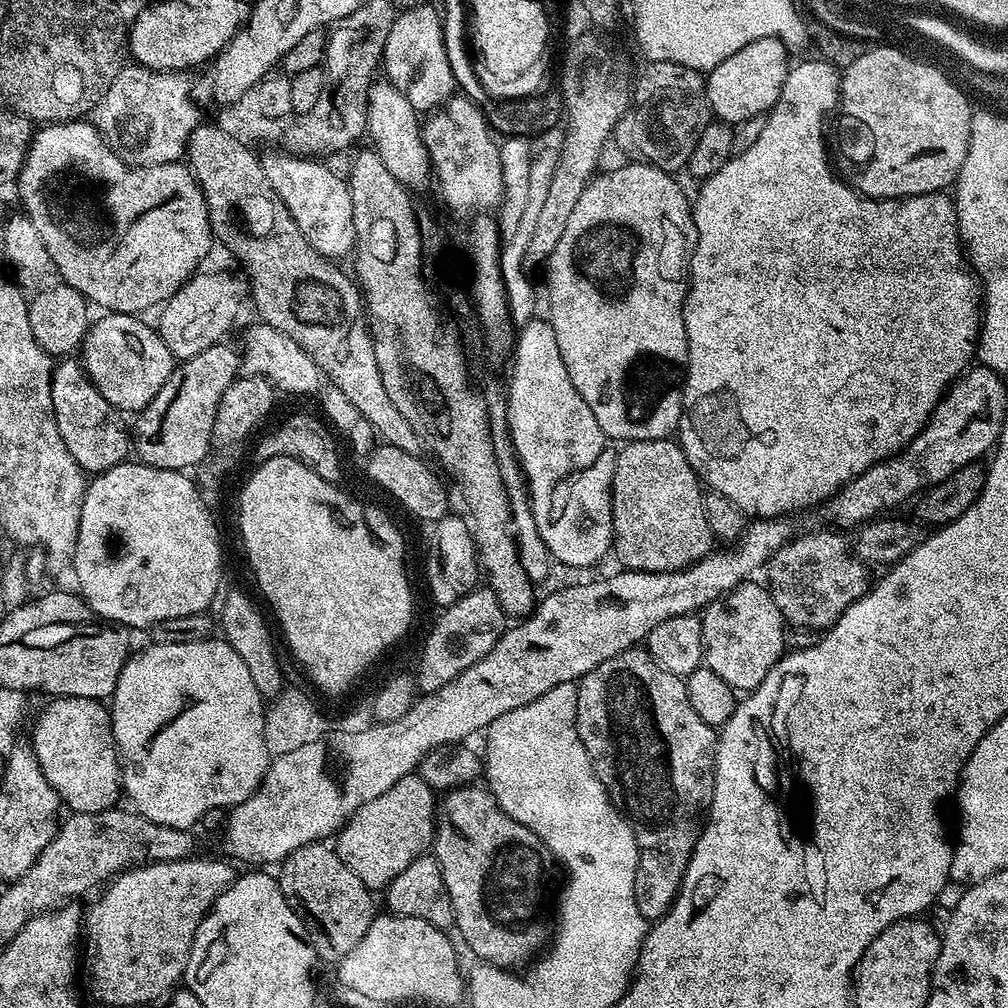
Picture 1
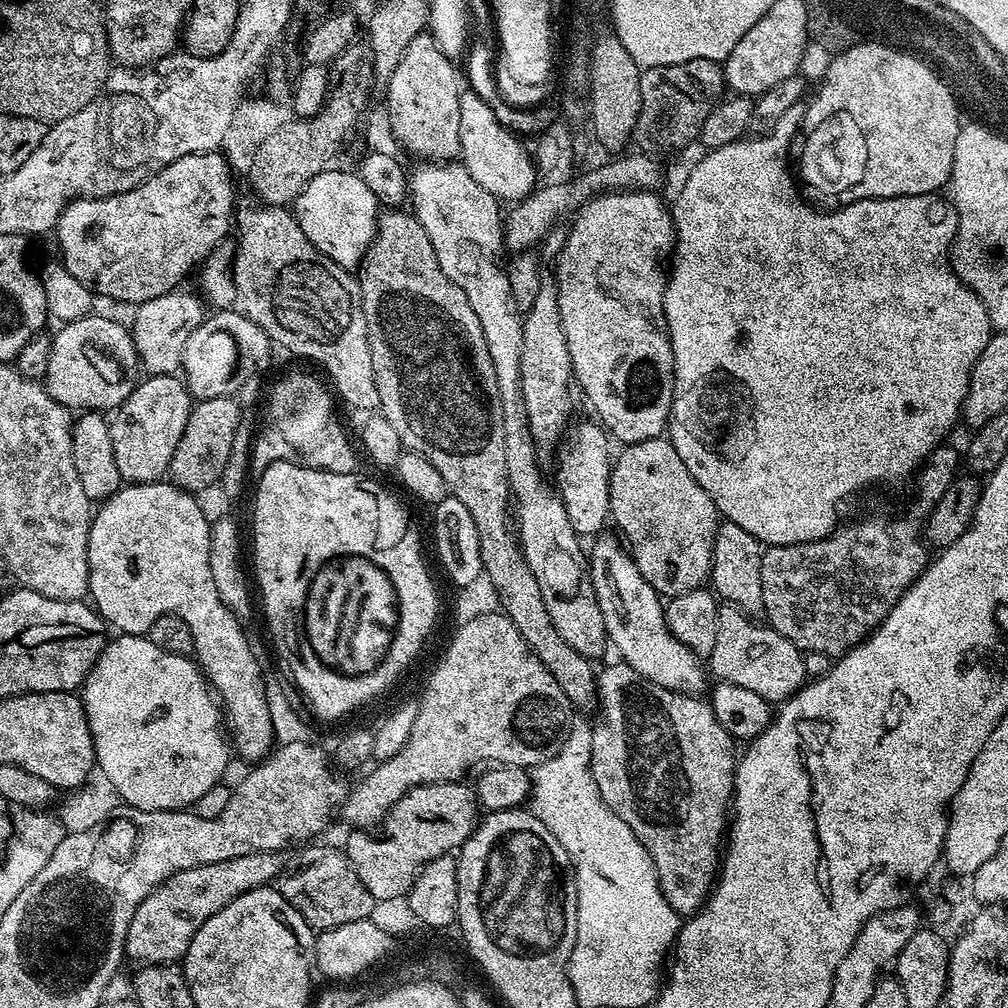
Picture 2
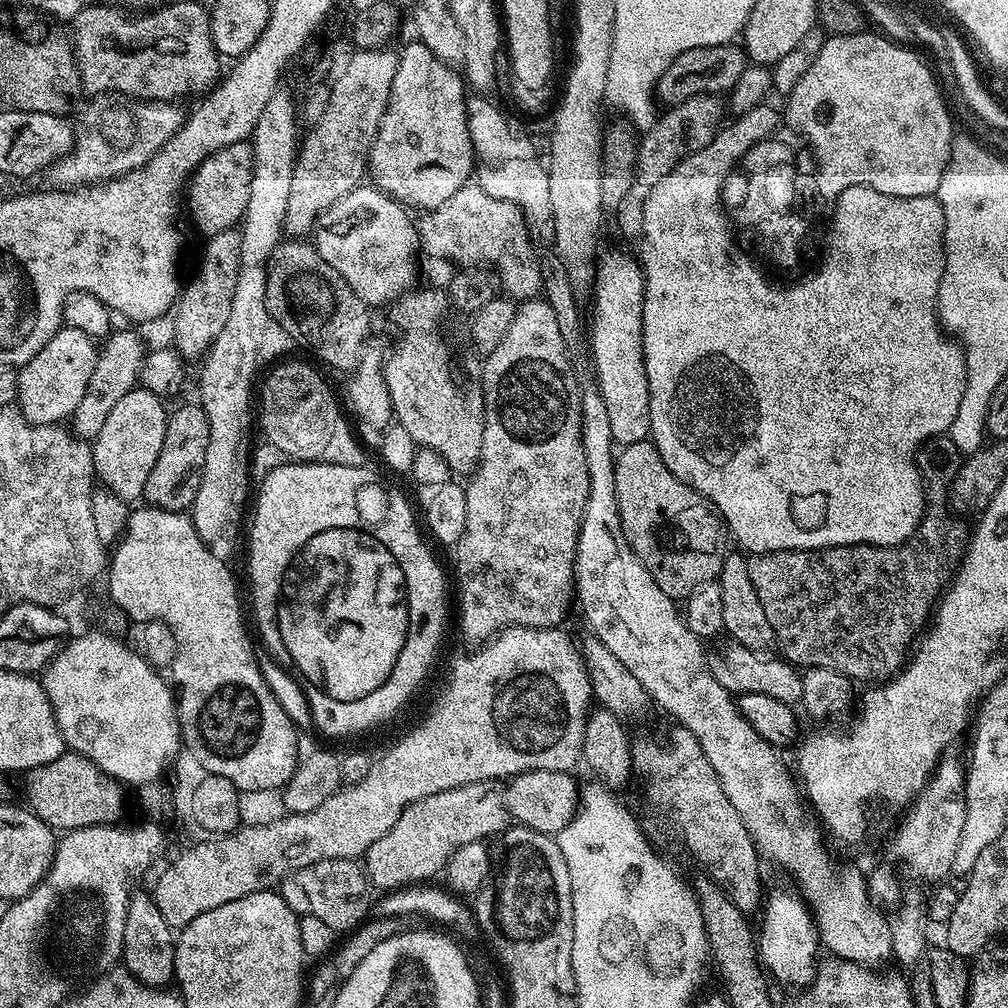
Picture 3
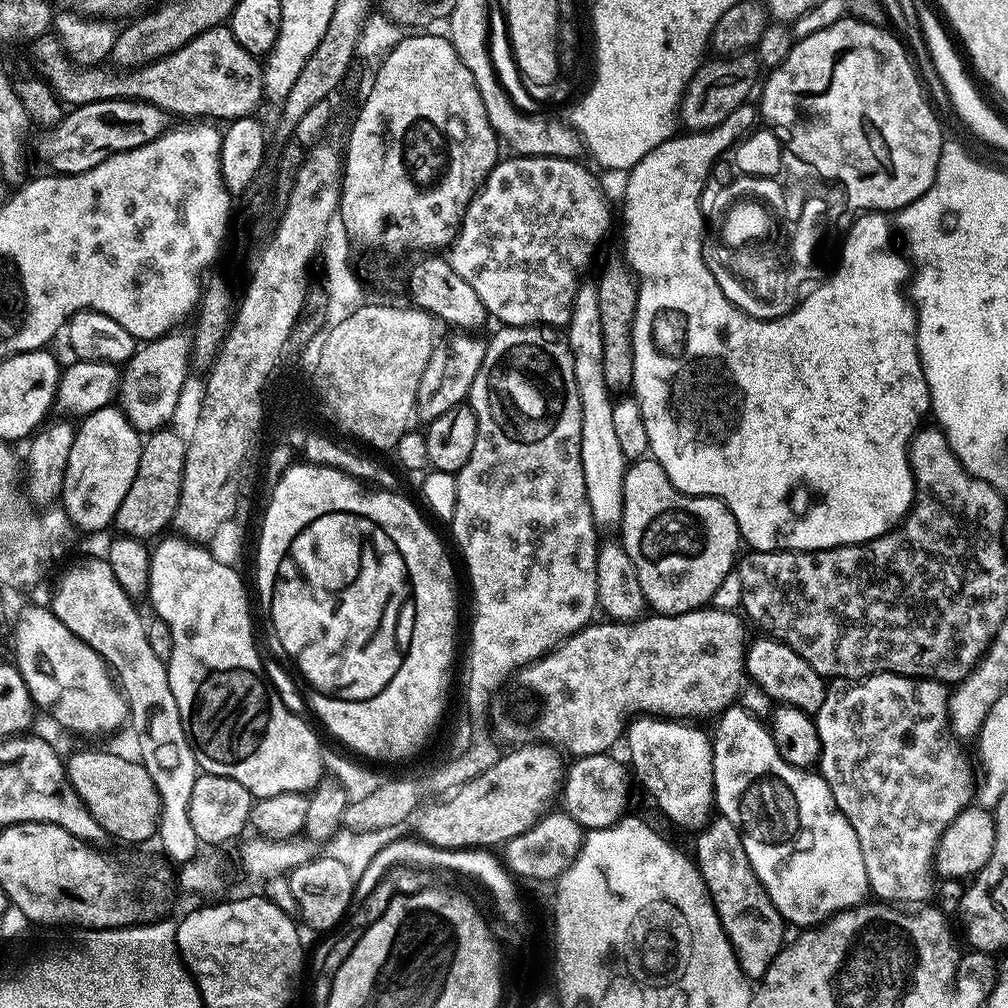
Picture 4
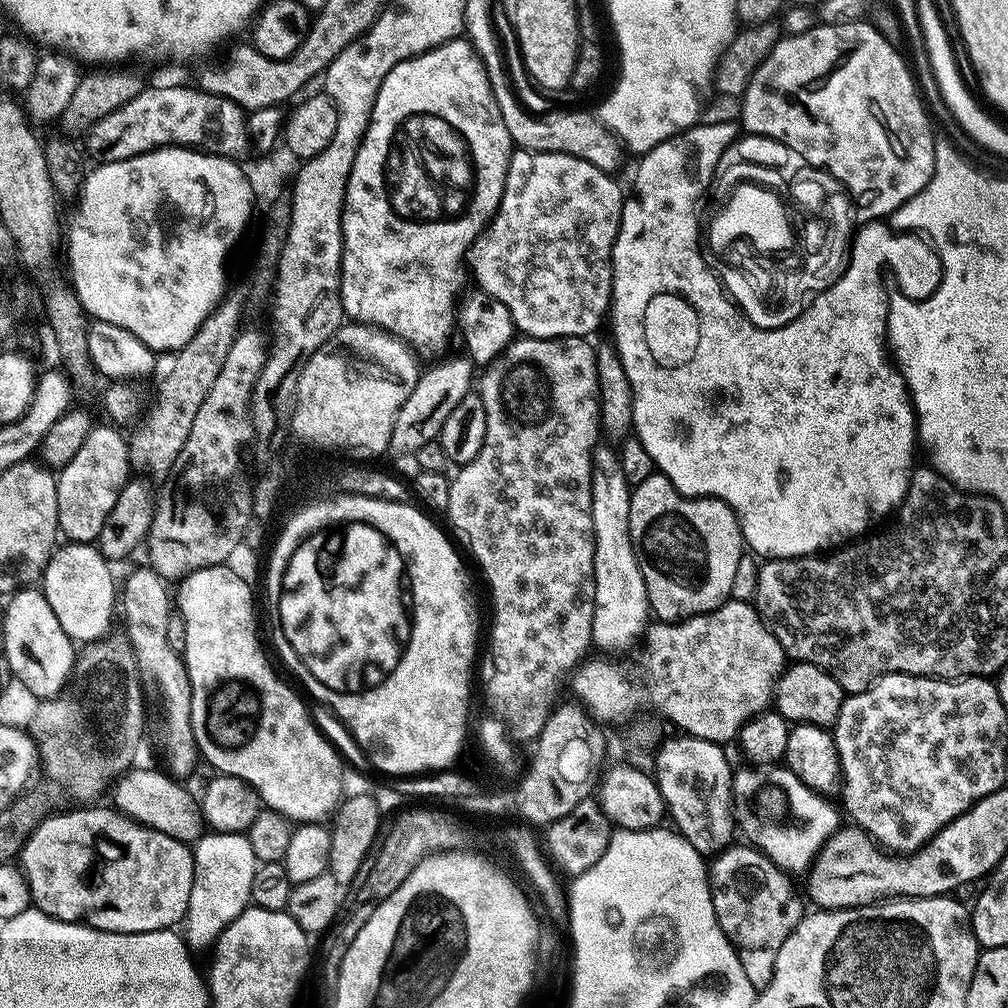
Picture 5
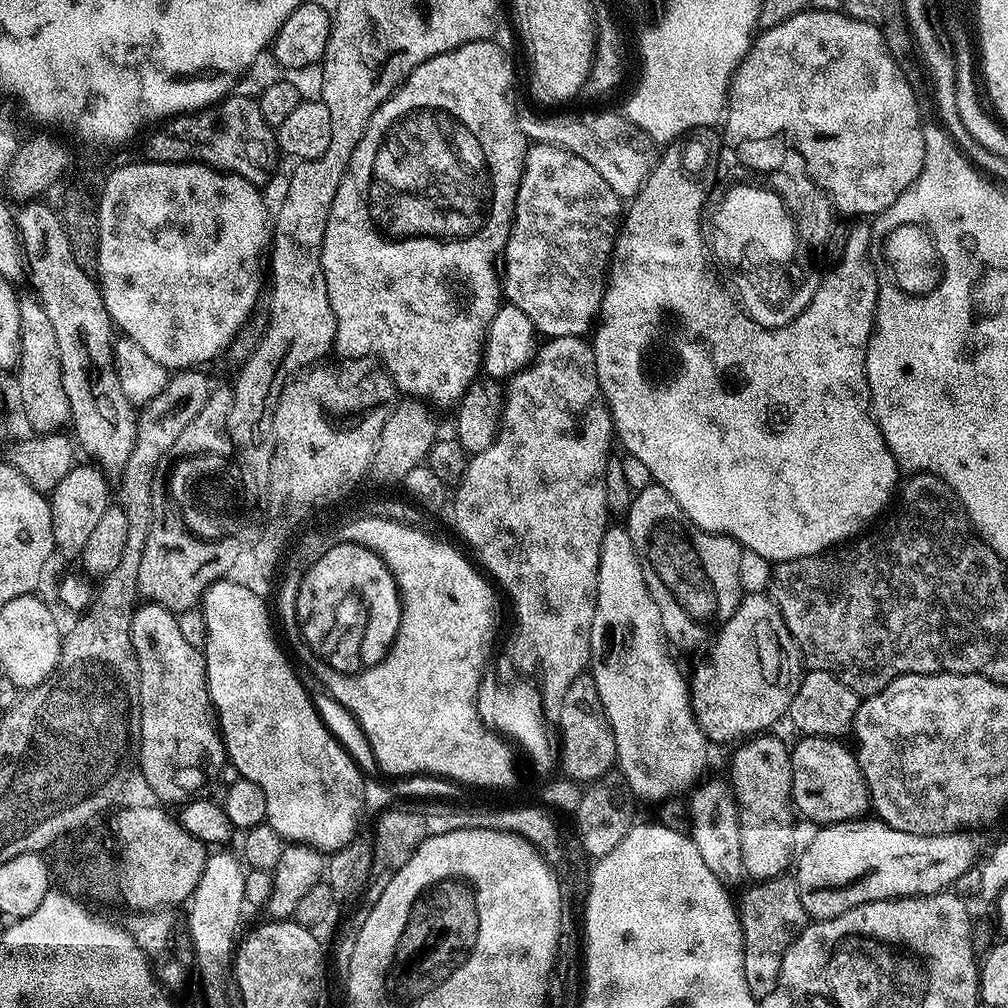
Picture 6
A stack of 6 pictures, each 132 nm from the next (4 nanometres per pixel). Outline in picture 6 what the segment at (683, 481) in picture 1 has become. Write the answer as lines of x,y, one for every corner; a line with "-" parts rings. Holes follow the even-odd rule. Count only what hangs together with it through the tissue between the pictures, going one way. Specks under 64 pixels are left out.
655,482
633,495
626,519
644,581
658,606
658,614
662,614
667,643
692,648
704,639
707,641
714,626
730,619
742,599
738,582
738,558
742,551
739,542
718,532
703,532
680,510
671,494

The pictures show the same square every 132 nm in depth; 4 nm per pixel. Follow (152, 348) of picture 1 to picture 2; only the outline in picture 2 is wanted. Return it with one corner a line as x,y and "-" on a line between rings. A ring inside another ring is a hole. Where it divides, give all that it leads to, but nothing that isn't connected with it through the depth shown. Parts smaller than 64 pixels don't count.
99,314
84,316
69,324
60,324
57,329
52,336
50,362
42,377
42,383
50,398
54,398
63,408
69,410
115,410
122,402
126,402
126,398
130,398
130,394
136,388
142,372
140,356
132,341
131,331
125,325
123,328
118,321

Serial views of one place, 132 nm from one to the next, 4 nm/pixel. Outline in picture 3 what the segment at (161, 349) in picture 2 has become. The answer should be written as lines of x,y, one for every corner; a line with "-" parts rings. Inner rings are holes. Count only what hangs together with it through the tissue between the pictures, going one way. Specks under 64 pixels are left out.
113,331
107,337
106,343
108,345
105,348
103,345
99,349
94,374
90,374
90,382
86,382
86,392
82,394
82,400
78,402
70,417
71,431
85,442
96,439
98,430
102,430
110,410
114,410
114,405
137,387
144,367
146,347
144,348
143,342
134,333

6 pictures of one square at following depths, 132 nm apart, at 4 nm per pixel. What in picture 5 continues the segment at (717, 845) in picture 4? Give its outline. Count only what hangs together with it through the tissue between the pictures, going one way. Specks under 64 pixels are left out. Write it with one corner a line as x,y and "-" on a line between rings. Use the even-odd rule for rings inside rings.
740,842
729,846
723,852
711,857
708,864
708,885
712,891
714,914
718,918
718,926
726,934
726,938
734,946
738,954
738,962
742,962
742,971
750,978
750,986
757,990
770,986
770,978
774,978
774,962
778,962
778,950
782,950
782,942
790,938
794,926
806,914
806,907
792,889
789,875
780,869
775,862
757,848

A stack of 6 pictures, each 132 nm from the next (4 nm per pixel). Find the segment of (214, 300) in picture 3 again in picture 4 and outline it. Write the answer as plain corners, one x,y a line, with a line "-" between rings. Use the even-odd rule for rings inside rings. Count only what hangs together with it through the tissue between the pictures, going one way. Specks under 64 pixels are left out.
173,330
156,340
141,345
123,369
118,393
121,411
142,434
167,427
180,402
194,349
189,333

